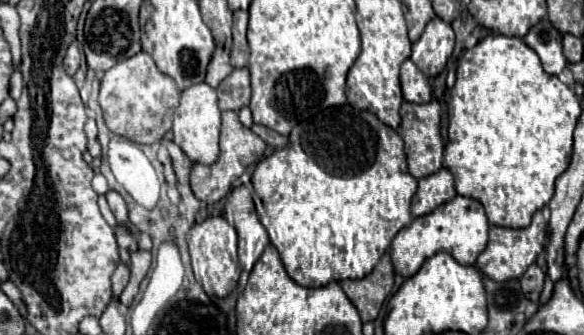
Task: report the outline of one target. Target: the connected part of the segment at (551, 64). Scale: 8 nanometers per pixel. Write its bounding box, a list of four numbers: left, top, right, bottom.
[523,19,567,75]

